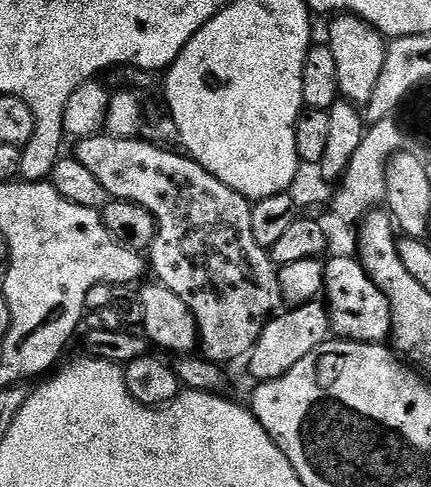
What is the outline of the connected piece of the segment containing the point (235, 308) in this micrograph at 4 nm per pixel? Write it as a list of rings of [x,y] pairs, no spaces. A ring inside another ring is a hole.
[[[101,131],[94,137],[81,137],[75,142],[76,150],[74,156],[78,163],[82,163],[82,167],[87,167],[89,171],[98,179],[98,183],[102,183],[102,187],[106,187],[109,198],[118,201],[129,201],[135,205],[142,206],[146,211],[150,211],[150,215],[156,221],[156,234],[152,240],[150,250],[150,269],[156,272],[155,280],[159,284],[165,285],[170,291],[174,291],[174,295],[178,295],[178,299],[182,299],[182,303],[186,303],[186,307],[190,307],[190,311],[196,320],[196,326],[200,332],[200,340],[198,342],[199,352],[207,361],[217,363],[225,363],[224,361],[236,361],[247,358],[252,352],[256,341],[262,335],[264,326],[268,324],[273,316],[272,309],[272,293],[278,289],[278,269],[272,264],[272,258],[269,250],[263,249],[256,239],[254,239],[254,229],[252,227],[252,205],[248,198],[243,197],[238,191],[234,191],[230,187],[226,187],[226,183],[222,183],[222,179],[218,179],[214,175],[207,173],[196,161],[185,155],[183,152],[171,153],[168,149],[163,149],[160,145],[155,145],[152,141],[144,141],[140,137],[131,137],[130,139],[118,139],[117,137],[109,137],[107,132]]]

